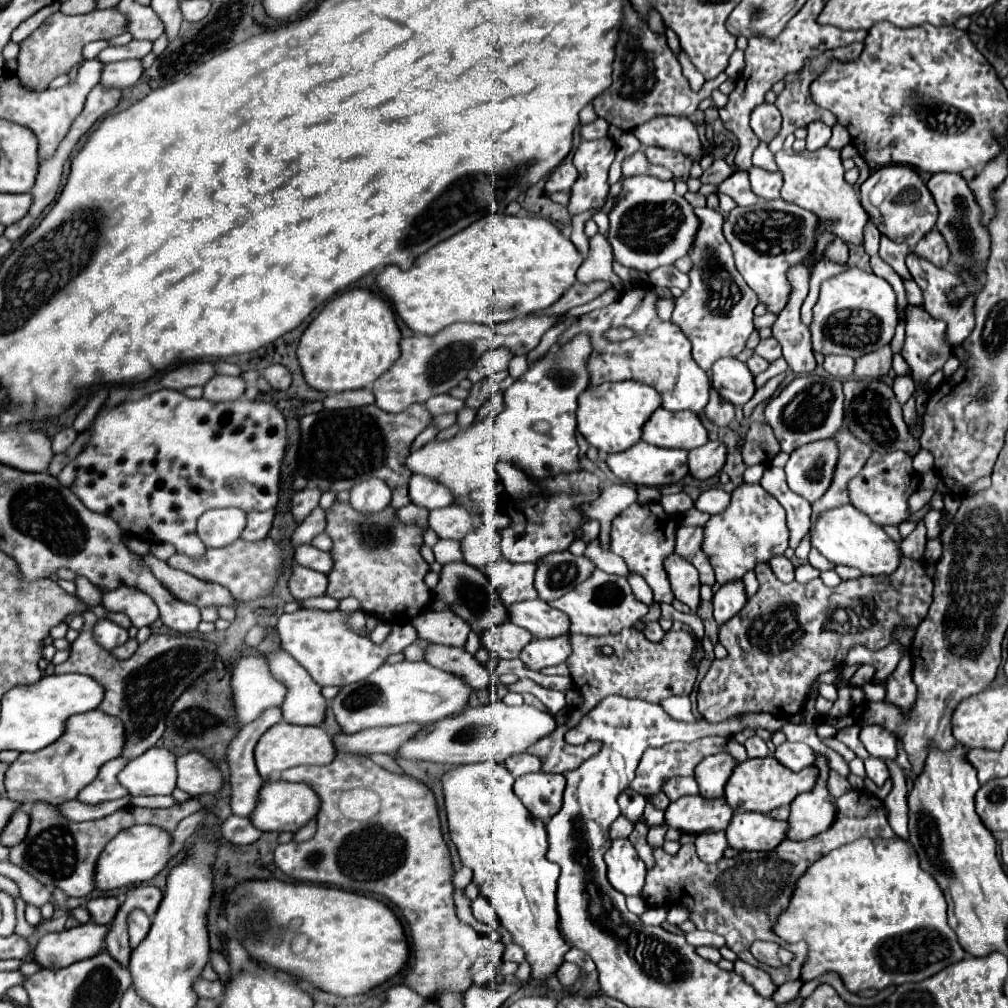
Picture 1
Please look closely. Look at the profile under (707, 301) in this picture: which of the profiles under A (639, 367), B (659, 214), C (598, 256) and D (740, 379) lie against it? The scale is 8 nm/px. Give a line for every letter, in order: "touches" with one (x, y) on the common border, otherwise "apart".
A: touches (690, 347)
B: touches (697, 230)
C: apart
D: touches (718, 359)

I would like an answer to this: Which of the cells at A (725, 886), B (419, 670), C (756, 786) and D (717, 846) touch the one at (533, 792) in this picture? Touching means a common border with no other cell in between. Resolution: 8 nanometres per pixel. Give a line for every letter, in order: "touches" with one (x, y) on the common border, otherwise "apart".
A: apart
B: apart
C: apart
D: apart

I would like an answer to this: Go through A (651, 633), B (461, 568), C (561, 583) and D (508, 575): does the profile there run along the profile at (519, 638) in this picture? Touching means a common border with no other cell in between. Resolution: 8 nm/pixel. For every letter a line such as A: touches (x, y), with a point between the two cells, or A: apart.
A: apart
B: touches (494, 627)
C: apart
D: apart

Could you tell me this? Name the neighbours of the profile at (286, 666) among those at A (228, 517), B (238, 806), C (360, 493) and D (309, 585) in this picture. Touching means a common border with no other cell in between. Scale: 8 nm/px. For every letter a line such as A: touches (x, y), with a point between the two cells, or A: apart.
A: apart
B: touches (281, 713)
C: apart
D: apart

